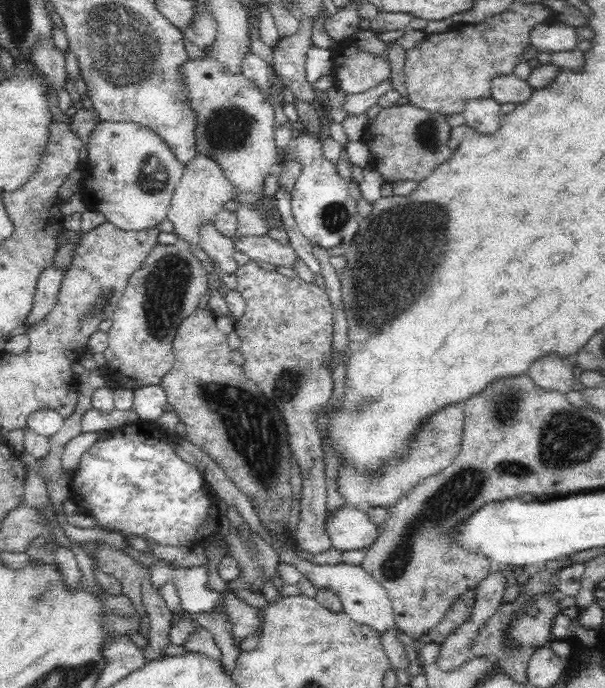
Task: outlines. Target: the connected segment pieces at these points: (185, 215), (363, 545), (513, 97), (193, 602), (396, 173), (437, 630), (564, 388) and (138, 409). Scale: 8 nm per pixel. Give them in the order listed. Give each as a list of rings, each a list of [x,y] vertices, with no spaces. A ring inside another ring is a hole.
[[[200,151],[186,166],[183,166],[183,176],[180,180],[180,184],[176,186],[174,194],[171,198],[171,206],[167,213],[167,218],[173,223],[174,234],[177,235],[179,242],[182,238],[189,240],[186,245],[195,244],[195,246],[200,246],[200,241],[198,241],[198,224],[200,222],[206,222],[206,220],[212,220],[214,223],[214,216],[218,210],[225,208],[225,203],[231,199],[233,195],[232,181],[226,177],[226,171],[222,167],[222,163],[216,159],[216,157],[210,155],[210,153],[204,153]]]
[[[344,506],[332,520],[326,522],[333,548],[346,550],[366,550],[378,536],[379,525],[374,524],[366,512],[355,507]]]
[[[514,73],[497,76],[491,82],[491,97],[500,104],[524,104],[530,100],[534,90],[527,80],[518,78]]]
[[[151,554],[149,572],[151,583],[155,588],[171,582],[175,584],[182,605],[192,614],[206,616],[225,616],[223,626],[232,629],[234,621],[230,621],[230,613],[226,609],[227,595],[225,591],[216,590],[210,584],[210,576],[204,565],[196,567],[174,567]]]
[[[410,102],[379,110],[364,130],[362,140],[370,149],[372,166],[384,175],[386,182],[406,179],[418,182],[453,153],[447,145],[451,127],[444,117],[445,115],[430,112]]]
[[[467,590],[461,596],[454,600],[454,604],[450,606],[450,610],[439,620],[438,624],[430,627],[427,634],[432,640],[432,644],[438,646],[444,642],[456,629],[462,624],[466,624],[472,618],[472,610],[474,610],[474,600],[476,600],[476,590]]]
[[[554,356],[534,361],[525,375],[546,392],[566,394],[572,391],[572,383],[576,379],[572,374],[572,366],[568,366]]]
[[[160,385],[141,386],[133,390],[131,410],[139,416],[139,422],[153,423],[165,412],[166,397]]]

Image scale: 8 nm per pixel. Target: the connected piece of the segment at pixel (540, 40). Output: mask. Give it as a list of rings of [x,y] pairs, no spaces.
[[[549,21],[530,30],[530,44],[537,52],[572,52],[580,42],[578,27],[564,22]]]

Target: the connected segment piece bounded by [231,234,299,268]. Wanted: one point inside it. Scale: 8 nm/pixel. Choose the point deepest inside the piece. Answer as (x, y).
(260, 248)

